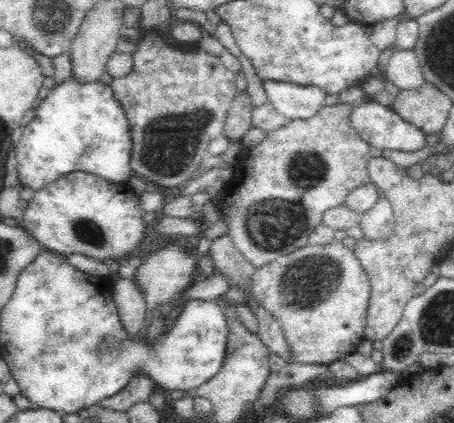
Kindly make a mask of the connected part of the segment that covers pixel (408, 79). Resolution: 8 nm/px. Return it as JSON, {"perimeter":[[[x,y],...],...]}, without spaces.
{"perimeter":[[[396,48],[394,50],[386,65],[384,79],[388,79],[400,91],[420,90],[420,86],[426,84],[420,63],[413,49]]]}

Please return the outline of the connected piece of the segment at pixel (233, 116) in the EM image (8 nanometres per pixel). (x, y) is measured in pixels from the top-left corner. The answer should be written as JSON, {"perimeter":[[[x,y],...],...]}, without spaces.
{"perimeter":[[[238,92],[227,113],[223,136],[230,143],[240,142],[251,129],[252,98],[247,92]]]}

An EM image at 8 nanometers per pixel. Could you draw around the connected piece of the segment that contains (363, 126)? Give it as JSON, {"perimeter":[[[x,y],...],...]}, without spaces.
{"perimeter":[[[365,94],[362,101],[357,102],[356,108],[350,114],[350,125],[370,147],[382,149],[385,153],[395,150],[416,152],[425,148],[428,142],[428,134],[410,122],[405,122],[393,109],[389,110],[386,106],[382,106],[375,95]]]}

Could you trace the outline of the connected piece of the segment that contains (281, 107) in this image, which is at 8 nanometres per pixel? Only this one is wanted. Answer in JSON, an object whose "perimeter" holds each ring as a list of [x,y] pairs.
{"perimeter":[[[274,80],[263,81],[273,108],[287,120],[308,120],[324,108],[326,93],[318,86],[301,86]]]}

